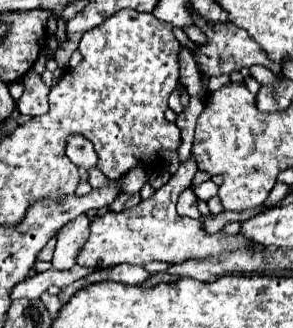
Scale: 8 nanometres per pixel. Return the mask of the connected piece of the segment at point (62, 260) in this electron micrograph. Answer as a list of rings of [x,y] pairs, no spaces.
[[[87,215],[77,217],[75,221],[67,223],[59,235],[53,255],[53,267],[55,269],[71,269],[75,265],[75,257],[79,255],[83,241],[89,237],[89,219]]]

